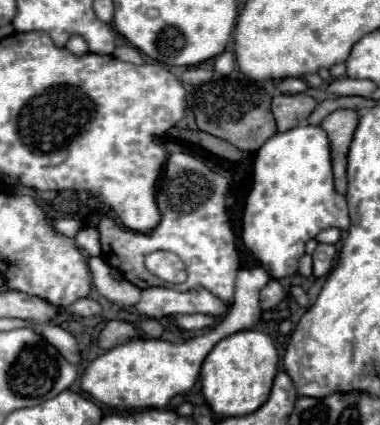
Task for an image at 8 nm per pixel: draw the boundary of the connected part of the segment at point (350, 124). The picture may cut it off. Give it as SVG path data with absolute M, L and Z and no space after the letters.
M335 110L321 122L321 128L327 132L331 142L335 188L341 194L347 190L347 150L357 128L357 120L359 114L355 110Z

